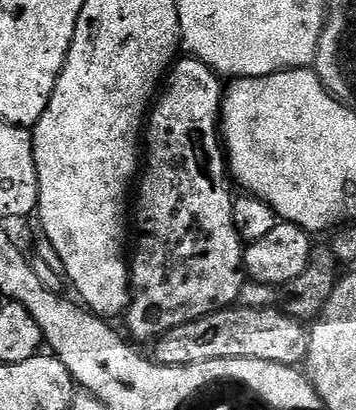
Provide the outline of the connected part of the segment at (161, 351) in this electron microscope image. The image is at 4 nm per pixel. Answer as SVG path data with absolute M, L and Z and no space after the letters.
M228 307L225 309L218 309L215 313L205 315L201 319L193 319L189 323L181 323L181 327L173 327L173 331L165 331L165 335L161 335L154 342L153 348L155 348L155 354L153 354L154 360L158 364L165 367L189 367L193 363L209 363L213 359L261 359L262 361L268 361L269 363L277 363L278 365L290 365L292 367L299 367L307 360L307 348L305 343L309 343L309 329L304 322L299 321L295 317L290 317L288 313L283 312L279 307L266 307L266 308L244 308L244 307Z

